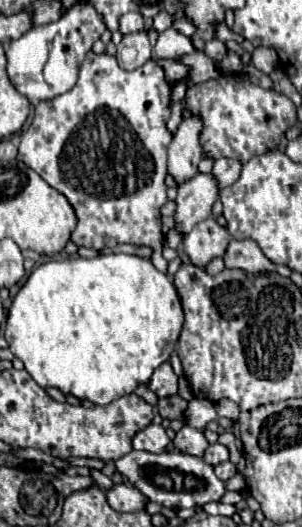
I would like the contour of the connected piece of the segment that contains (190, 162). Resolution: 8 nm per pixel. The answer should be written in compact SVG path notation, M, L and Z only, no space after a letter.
M195 116L183 118L177 134L169 144L169 174L175 178L177 186L191 180L197 174L197 164L201 162L201 146L199 146L201 122Z

